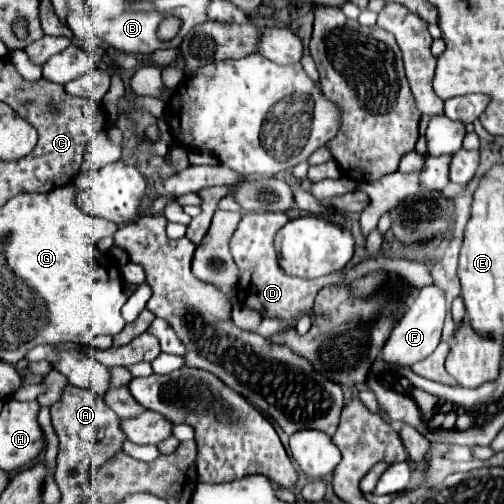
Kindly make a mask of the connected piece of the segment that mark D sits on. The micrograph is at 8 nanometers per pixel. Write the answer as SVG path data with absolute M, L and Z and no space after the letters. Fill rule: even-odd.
M243 213L243 219L231 239L231 253L235 257L237 267L241 269L239 277L239 299L245 301L251 309L259 311L263 317L281 317L289 321L287 329L297 325L299 311L311 311L315 295L331 283L343 279L343 271L331 273L321 279L297 279L287 277L277 263L277 253L273 247L273 237L277 229L281 229L289 221L285 213Z

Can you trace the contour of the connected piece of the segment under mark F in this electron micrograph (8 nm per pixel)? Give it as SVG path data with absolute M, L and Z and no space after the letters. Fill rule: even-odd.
M435 285L423 287L419 291L419 295L413 299L413 303L409 303L407 311L403 313L403 317L393 327L387 343L383 345L381 357L385 357L385 361L393 361L395 365L409 365L409 367L413 363L425 359L427 355L431 355L435 351L435 347L441 341L443 319L445 319L445 297L443 297L443 291L439 287L435 287Z

